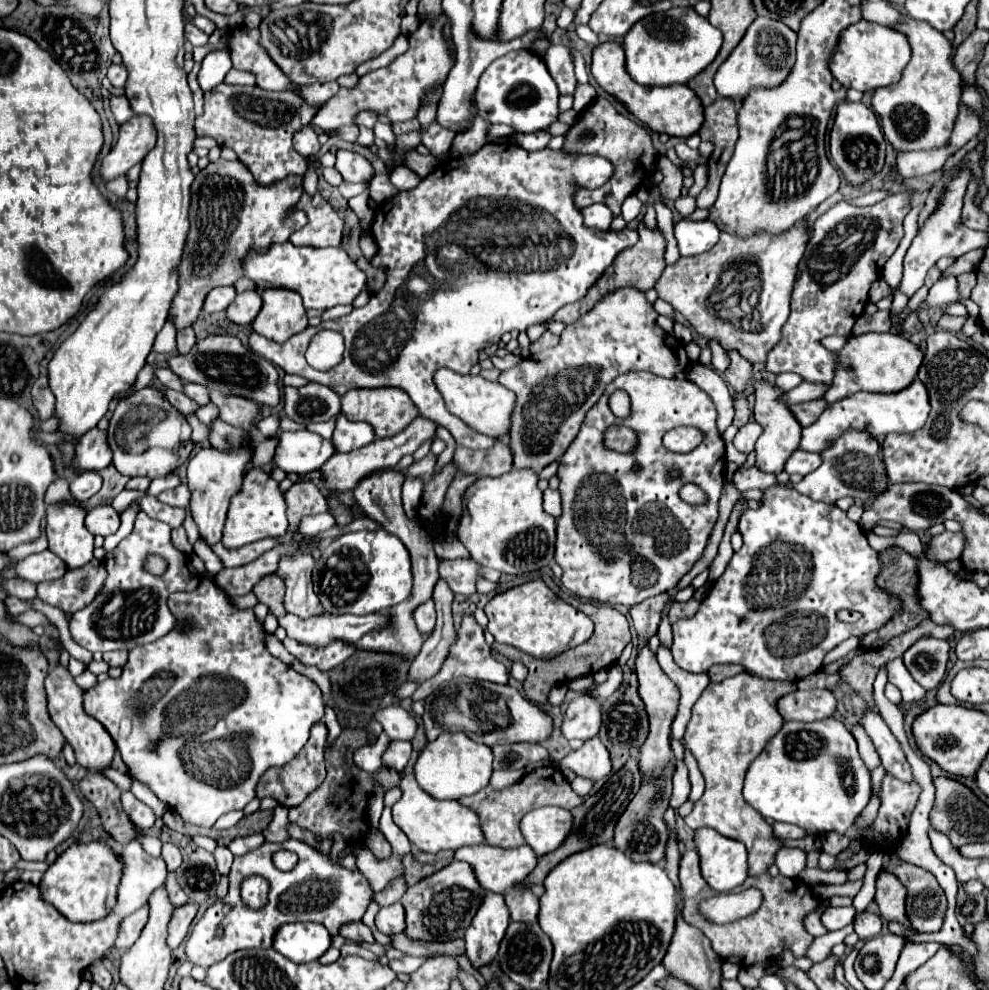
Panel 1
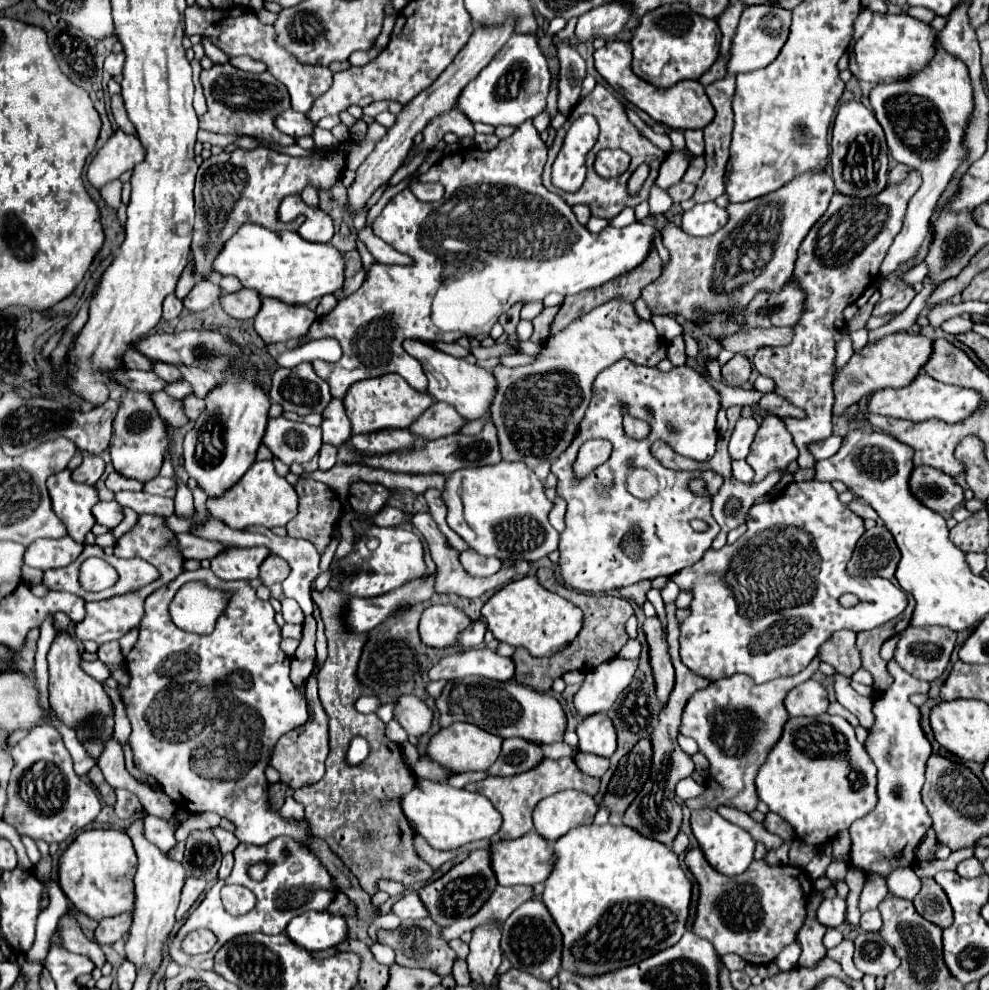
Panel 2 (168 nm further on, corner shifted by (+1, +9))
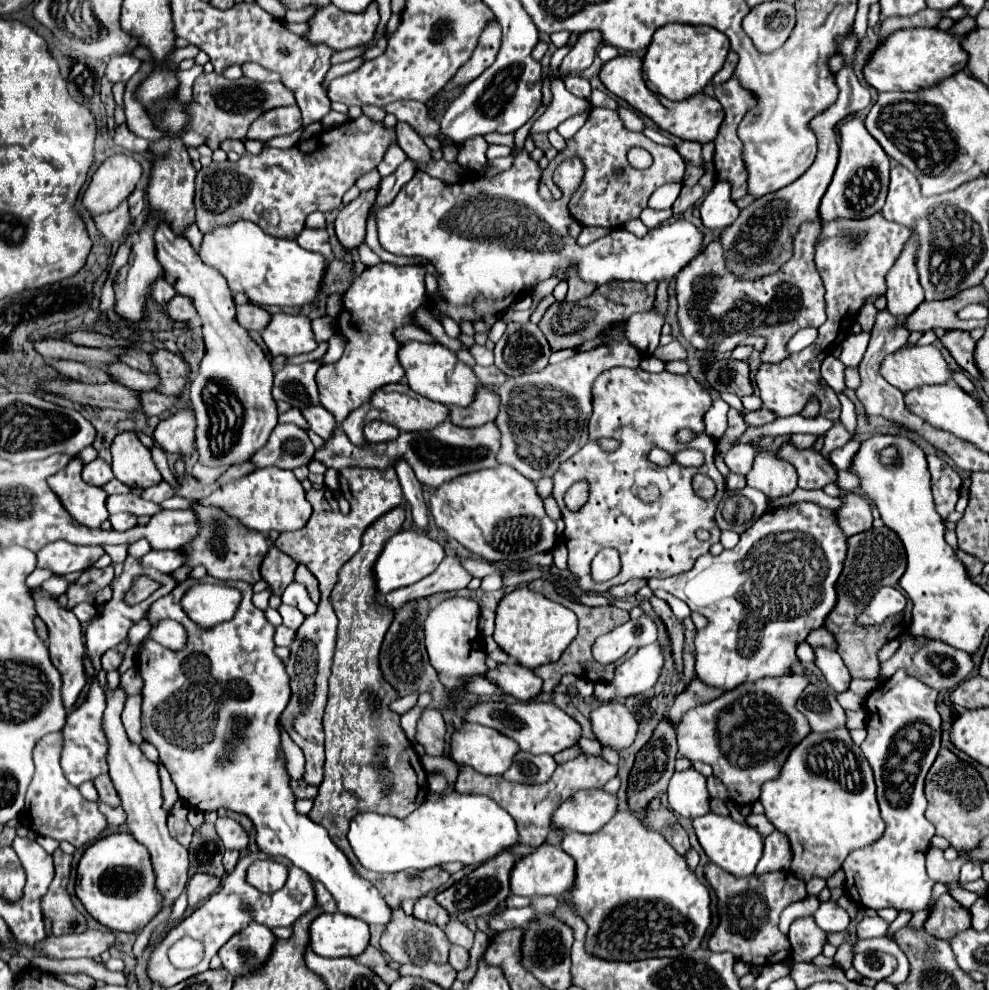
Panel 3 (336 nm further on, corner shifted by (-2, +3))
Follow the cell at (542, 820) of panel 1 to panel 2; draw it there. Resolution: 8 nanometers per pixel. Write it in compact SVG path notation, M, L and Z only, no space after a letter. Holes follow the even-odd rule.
M558 792L536 804L532 814L534 828L544 840L554 842L572 828L592 824L596 810L596 800L584 792Z

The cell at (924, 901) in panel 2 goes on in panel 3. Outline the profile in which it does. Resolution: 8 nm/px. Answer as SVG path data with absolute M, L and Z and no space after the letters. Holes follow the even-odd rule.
M943 894L939 908L931 912L931 920L925 924L925 932L939 940L951 940L959 932L971 928L971 914L953 896Z

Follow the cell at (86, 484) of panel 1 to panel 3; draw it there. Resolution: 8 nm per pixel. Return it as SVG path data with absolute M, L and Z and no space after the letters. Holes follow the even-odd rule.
M97 458L97 460L89 462L89 464L85 464L83 480L87 480L89 484L95 484L95 486L103 486L105 482L113 480L113 470L105 460Z

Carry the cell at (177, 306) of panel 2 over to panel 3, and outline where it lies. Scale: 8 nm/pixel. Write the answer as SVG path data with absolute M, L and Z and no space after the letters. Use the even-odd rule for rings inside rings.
M157 278L153 284L151 284L151 296L153 300L161 306L161 304L167 304L167 300L171 300L171 296L175 296L175 288L171 288L163 278Z

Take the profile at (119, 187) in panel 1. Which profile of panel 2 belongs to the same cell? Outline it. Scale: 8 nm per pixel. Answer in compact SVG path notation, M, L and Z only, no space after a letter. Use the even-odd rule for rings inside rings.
M112 180L112 182L108 182L104 188L100 188L102 198L104 198L106 204L112 206L112 208L118 208L118 206L120 206L120 192L122 192L122 182L120 182L120 180Z

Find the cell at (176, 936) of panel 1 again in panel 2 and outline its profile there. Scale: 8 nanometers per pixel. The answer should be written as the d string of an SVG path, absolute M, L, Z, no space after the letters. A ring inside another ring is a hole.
M188 878L184 888L182 888L182 900L180 900L180 906L178 906L178 912L176 912L176 920L182 920L184 914L192 908L192 904L198 900L198 896L204 892L206 888L206 882L200 882L198 878Z

